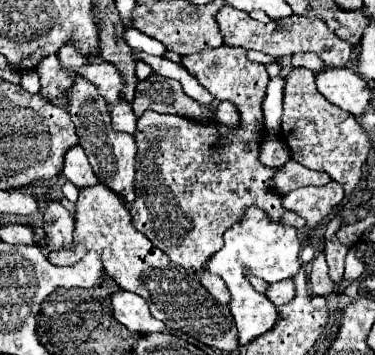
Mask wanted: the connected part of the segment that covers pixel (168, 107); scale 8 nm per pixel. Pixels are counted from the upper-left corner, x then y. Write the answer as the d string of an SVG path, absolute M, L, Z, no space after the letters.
M150 74L146 80L138 82L132 110L138 118L146 110L154 110L162 114L180 114L180 116L184 114L196 122L200 122L204 116L204 112L198 106L194 106L194 102L186 98L186 94L182 94L178 82L156 74Z

